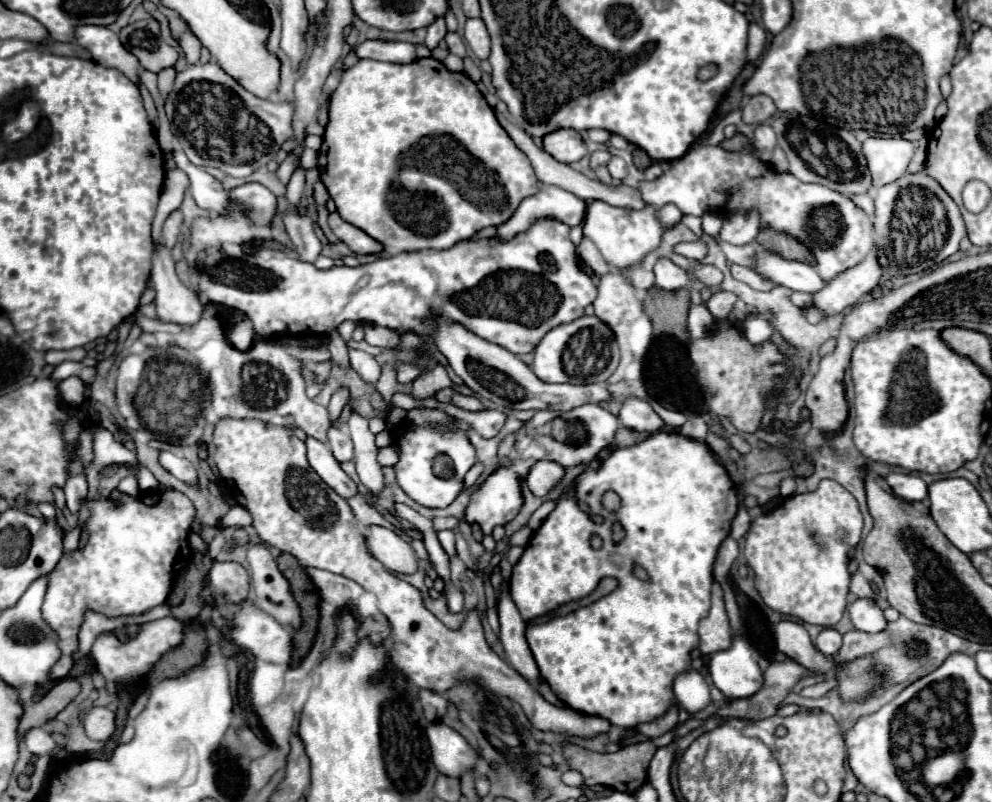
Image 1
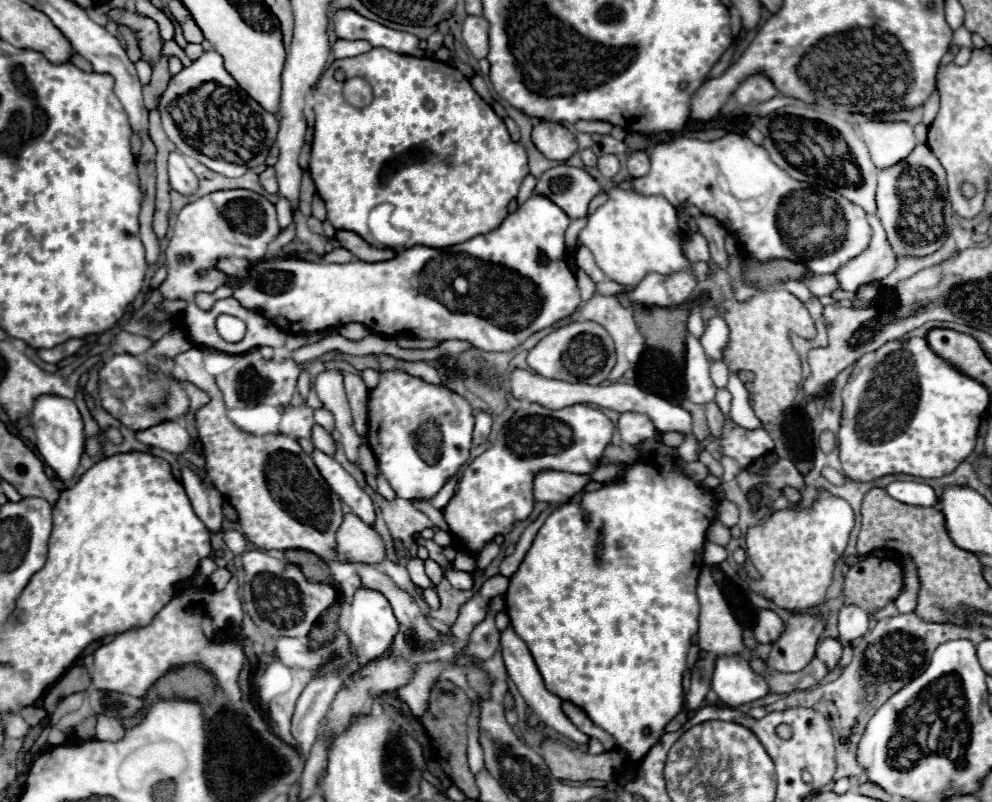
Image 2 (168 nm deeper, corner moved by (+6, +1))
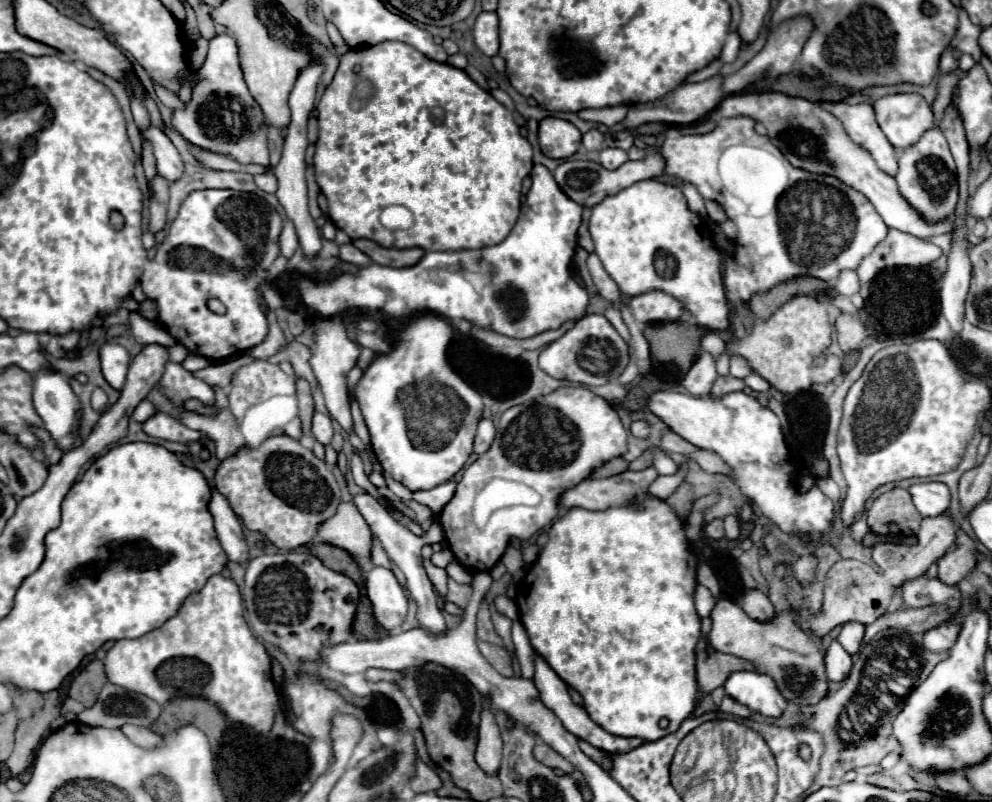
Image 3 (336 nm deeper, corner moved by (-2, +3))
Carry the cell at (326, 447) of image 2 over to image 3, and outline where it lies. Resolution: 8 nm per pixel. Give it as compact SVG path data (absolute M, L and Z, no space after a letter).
M314 413L312 417L312 435L322 443L322 445L328 445L332 441L332 423L330 423L330 417L324 415L324 413Z

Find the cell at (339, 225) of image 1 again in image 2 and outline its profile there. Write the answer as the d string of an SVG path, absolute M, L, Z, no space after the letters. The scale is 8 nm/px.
M336 231L336 241L348 249L354 257L362 259L362 261L386 261L386 259L392 259L394 257L394 251L392 249L376 249L372 247L370 243L366 243L360 235L352 233L352 231Z

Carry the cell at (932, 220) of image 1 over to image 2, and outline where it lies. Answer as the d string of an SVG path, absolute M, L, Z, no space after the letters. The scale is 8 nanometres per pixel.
M916 145L904 161L880 171L876 215L886 229L896 257L926 257L946 243L952 231L954 211L944 193L944 169L926 145Z

